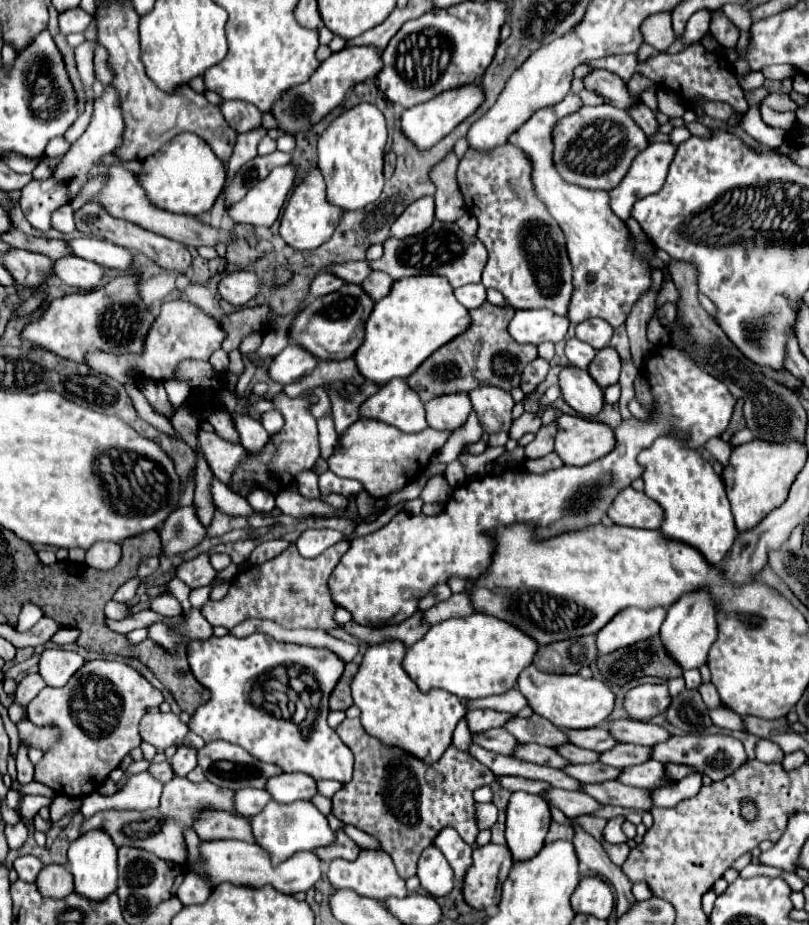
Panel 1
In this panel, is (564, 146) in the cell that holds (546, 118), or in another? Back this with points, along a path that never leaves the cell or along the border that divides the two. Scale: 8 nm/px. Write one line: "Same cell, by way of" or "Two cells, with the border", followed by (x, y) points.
Two cells, with the border (584, 106), (576, 113), (561, 119), (553, 131), (554, 162), (556, 168), (561, 177), (565, 178), (565, 181), (575, 185)

